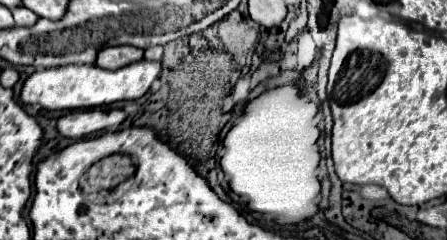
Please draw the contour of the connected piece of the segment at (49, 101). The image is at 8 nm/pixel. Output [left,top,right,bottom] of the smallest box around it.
[21,60,161,110]

